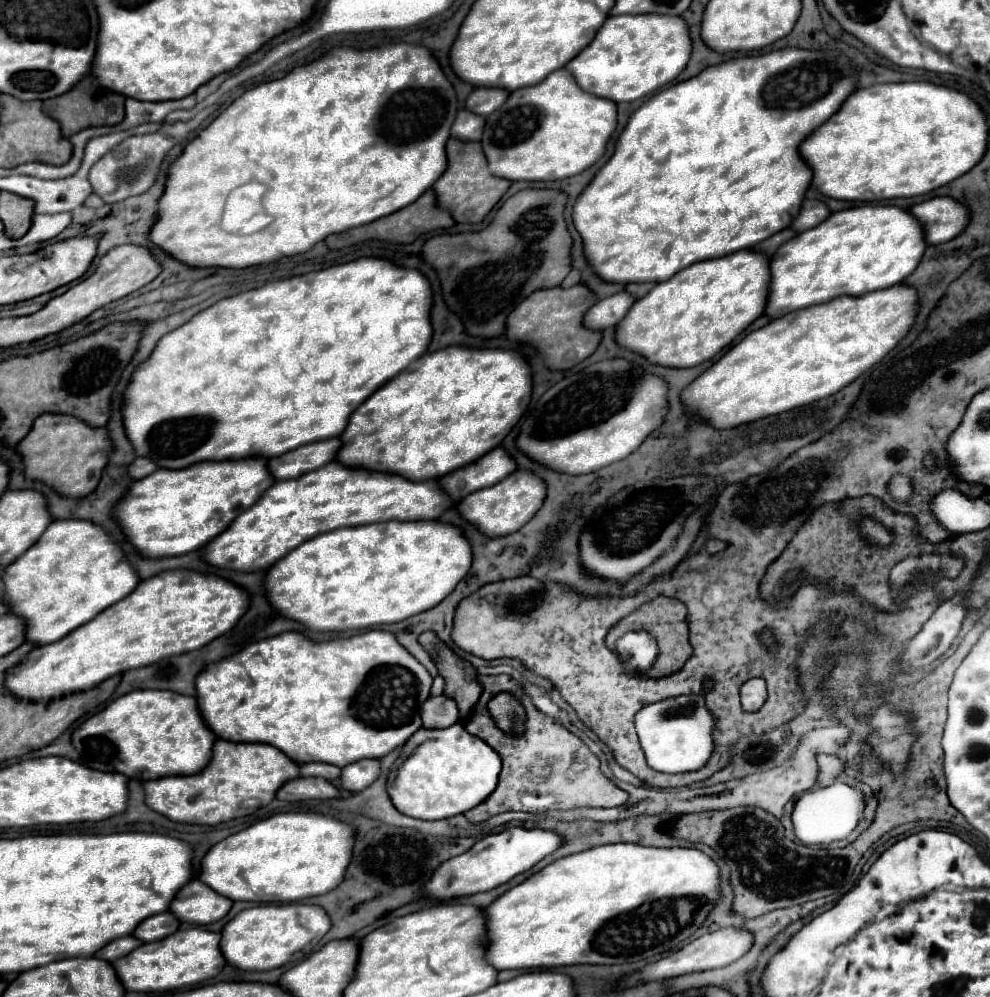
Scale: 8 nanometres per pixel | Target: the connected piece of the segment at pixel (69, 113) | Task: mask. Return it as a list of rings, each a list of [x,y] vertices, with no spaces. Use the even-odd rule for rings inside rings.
[[[83,77],[73,89],[69,89],[67,93],[63,93],[61,97],[43,101],[43,111],[53,117],[55,121],[59,121],[61,125],[61,133],[65,137],[71,137],[73,133],[87,129],[87,127],[99,127],[99,125],[117,125],[123,117],[125,117],[125,97],[115,95],[115,93],[107,93],[107,95],[93,95],[93,87],[91,87],[91,77]],[[105,111],[107,111],[107,119],[105,119]]]

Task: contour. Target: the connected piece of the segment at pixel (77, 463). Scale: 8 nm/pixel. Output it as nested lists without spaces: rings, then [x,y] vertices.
[[[45,413],[35,419],[33,429],[17,449],[23,455],[27,477],[53,485],[61,495],[83,497],[83,491],[93,491],[97,487],[103,467],[113,453],[113,441],[105,427],[91,427],[73,415]]]

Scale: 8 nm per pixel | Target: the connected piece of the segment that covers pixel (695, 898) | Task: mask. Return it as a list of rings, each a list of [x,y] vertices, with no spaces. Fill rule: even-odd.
[[[635,843],[599,845],[563,857],[509,889],[487,909],[489,963],[503,969],[553,969],[577,963],[621,965],[635,963],[681,947],[721,899],[719,867],[699,849],[643,847]]]

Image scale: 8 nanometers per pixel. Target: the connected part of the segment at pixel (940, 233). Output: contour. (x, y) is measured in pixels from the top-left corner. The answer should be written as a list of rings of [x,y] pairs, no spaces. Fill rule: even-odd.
[[[933,197],[913,205],[909,211],[923,223],[929,245],[939,245],[955,239],[967,229],[971,221],[969,207],[955,201],[953,197]]]

